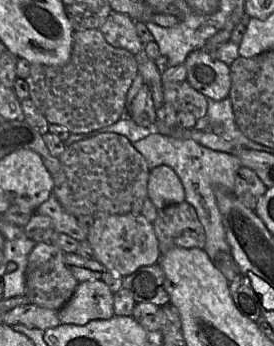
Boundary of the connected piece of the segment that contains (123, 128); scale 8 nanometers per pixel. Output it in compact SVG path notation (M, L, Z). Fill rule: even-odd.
M123 116L114 124L96 131L85 134L70 134L68 139L64 141L65 146L67 147L75 142L108 132L118 133L127 137L133 146L144 156L150 170L159 165L171 167L183 184L185 202L195 208L198 218L203 225L206 236L203 250L212 261L214 261L219 253L231 253L216 200L216 189L223 190L228 194L234 193L236 174L241 167L238 157L206 148L193 140L176 139L158 133L151 133L151 128L137 125L130 116Z

